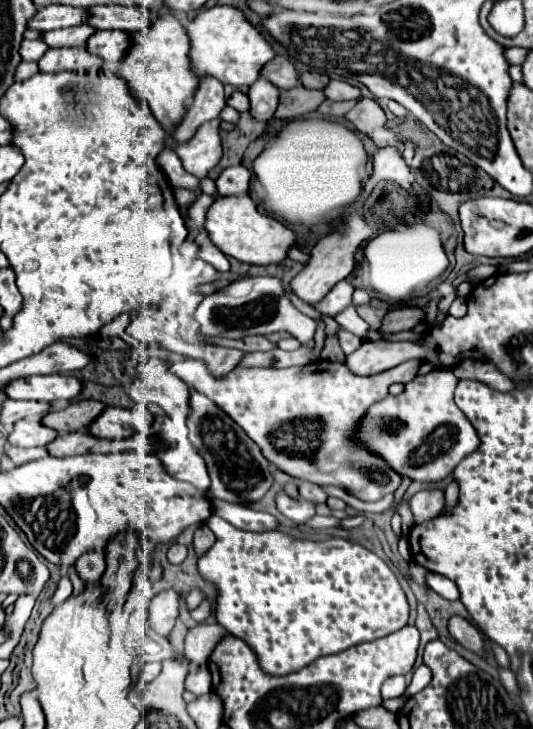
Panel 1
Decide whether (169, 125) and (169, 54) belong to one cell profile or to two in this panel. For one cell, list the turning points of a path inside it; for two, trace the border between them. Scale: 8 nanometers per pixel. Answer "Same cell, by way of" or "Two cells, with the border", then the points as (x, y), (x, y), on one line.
Same cell, by way of (175, 94)

